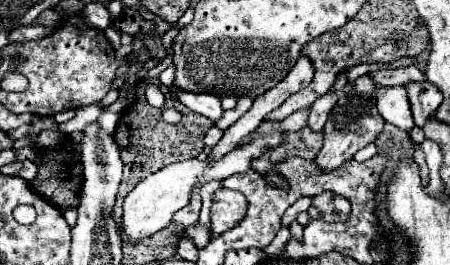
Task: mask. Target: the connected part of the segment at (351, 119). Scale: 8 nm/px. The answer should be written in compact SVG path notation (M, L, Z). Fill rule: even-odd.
M364 75L364 77L356 79L354 89L334 105L334 109L330 111L328 121L324 125L324 145L316 157L318 171L326 173L326 171L338 169L338 165L350 161L358 149L366 147L368 143L372 143L378 137L378 133L382 131L384 119L376 111L374 89L376 89L376 83L368 75Z

